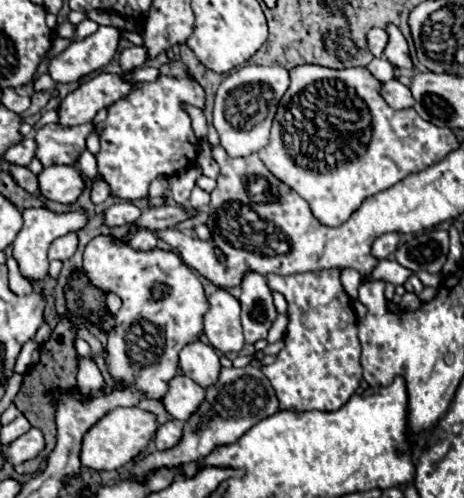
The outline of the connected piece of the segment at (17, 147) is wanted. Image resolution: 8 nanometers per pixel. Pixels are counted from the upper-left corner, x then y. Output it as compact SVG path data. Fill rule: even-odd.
M24 137L22 141L18 141L18 143L14 143L12 147L6 149L4 159L10 165L28 165L30 159L34 157L34 151L36 151L34 137Z

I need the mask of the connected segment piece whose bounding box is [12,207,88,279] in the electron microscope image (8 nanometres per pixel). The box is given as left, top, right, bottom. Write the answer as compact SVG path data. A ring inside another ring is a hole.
M40 207L40 209L24 209L22 211L24 217L24 227L18 233L18 237L14 239L12 247L14 247L14 259L20 265L20 271L26 279L44 279L48 273L48 247L54 239L64 237L68 233L78 233L80 229L86 227L88 223L88 215L84 209L76 209L76 211L68 211L68 213L54 213L48 207Z

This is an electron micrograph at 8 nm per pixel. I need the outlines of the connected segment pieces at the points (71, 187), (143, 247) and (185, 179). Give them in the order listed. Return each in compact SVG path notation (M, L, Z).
M72 165L44 167L38 175L38 193L50 201L74 203L82 193L84 181Z
M140 229L132 239L130 239L130 247L136 251L150 251L156 247L156 235L148 229Z
M190 167L190 169L178 171L176 175L170 177L170 193L172 193L172 199L176 203L180 203L180 205L188 203L190 191L194 189L198 175L200 175L200 169L198 167Z

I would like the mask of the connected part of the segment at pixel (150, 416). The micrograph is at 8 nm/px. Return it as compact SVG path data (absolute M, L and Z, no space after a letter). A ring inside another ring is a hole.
M116 407L104 419L100 419L86 435L82 441L82 455L80 461L84 467L96 469L96 471L112 471L120 469L128 461L136 459L152 439L152 435L158 429L156 415L150 411L144 411L140 407Z

